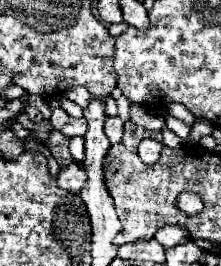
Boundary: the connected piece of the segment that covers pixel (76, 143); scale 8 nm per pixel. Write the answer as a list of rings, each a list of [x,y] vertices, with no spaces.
[[[82,137],[70,139],[70,153],[78,163],[82,163],[82,159],[84,159],[84,139]]]

